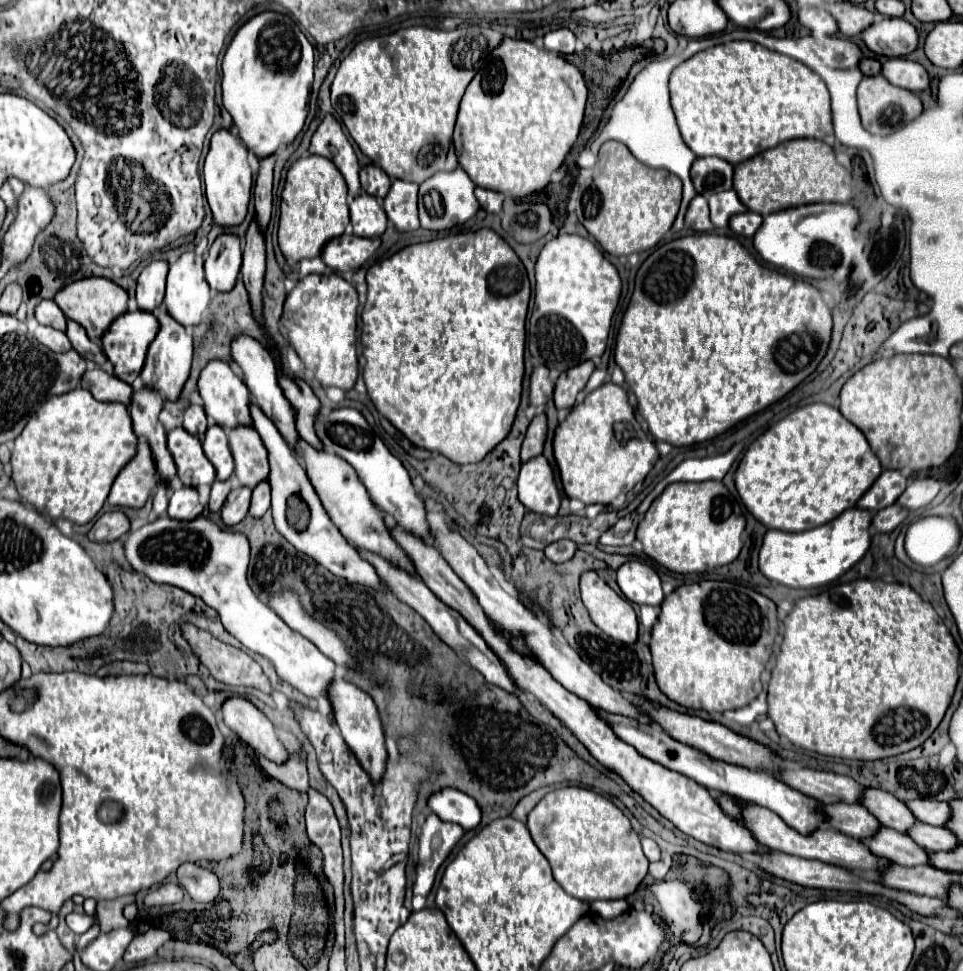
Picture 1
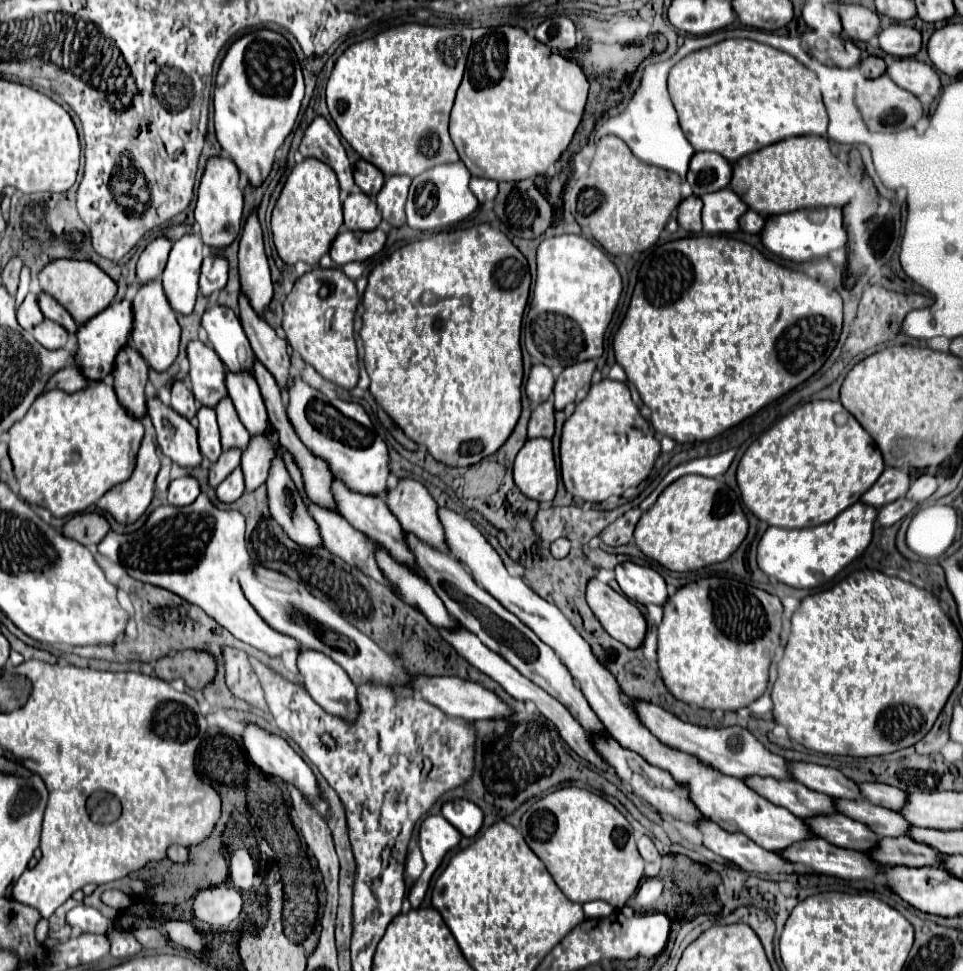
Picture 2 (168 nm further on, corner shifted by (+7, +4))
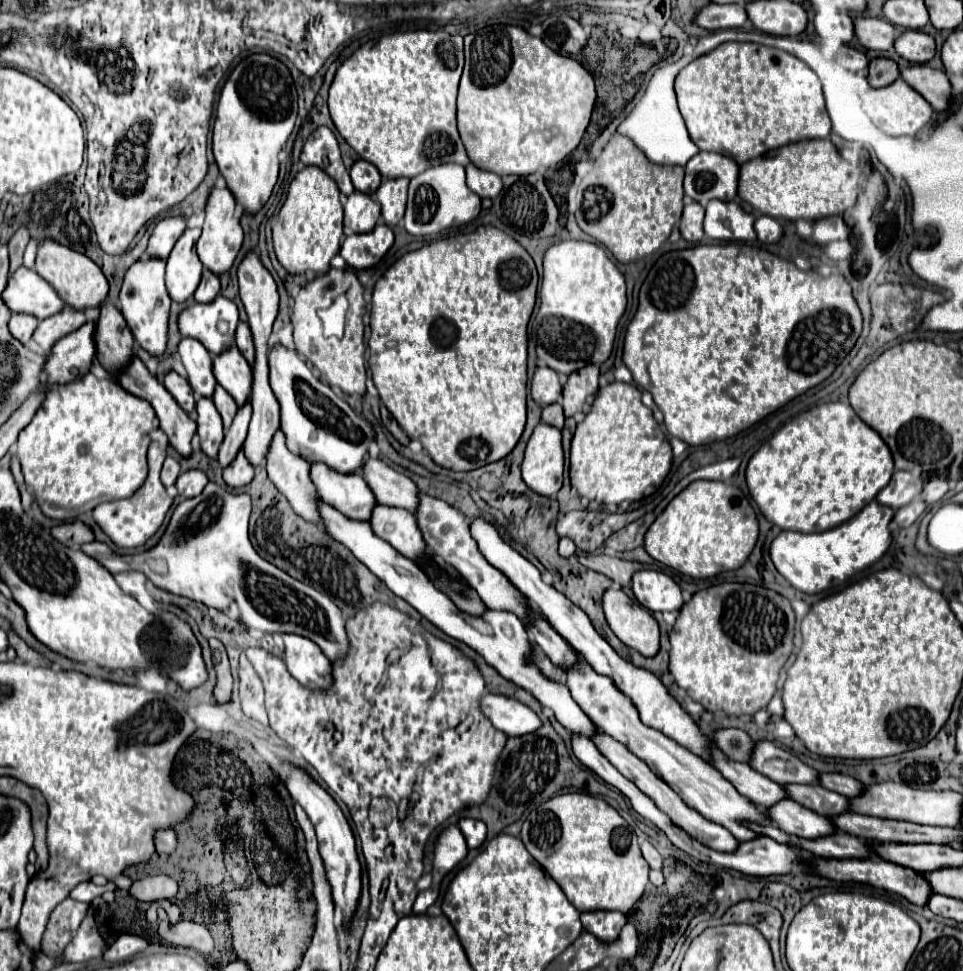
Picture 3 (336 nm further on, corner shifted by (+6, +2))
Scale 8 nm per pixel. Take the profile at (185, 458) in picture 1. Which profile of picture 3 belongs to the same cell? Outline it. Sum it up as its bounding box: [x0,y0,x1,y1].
[114,356,196,456]

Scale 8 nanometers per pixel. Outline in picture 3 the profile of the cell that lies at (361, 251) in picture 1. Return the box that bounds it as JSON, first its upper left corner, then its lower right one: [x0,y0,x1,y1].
[340,224,394,270]

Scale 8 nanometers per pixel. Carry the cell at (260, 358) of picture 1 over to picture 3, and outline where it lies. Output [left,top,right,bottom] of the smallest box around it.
[178,296,238,356]

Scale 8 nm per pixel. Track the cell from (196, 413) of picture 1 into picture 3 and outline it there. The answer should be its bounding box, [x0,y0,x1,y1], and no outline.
[164,370,196,412]

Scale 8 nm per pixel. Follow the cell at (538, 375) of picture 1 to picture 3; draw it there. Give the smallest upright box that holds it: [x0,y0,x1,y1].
[532,366,562,406]

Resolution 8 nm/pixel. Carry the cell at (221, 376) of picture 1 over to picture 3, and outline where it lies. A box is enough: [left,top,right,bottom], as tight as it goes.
[178,338,216,398]

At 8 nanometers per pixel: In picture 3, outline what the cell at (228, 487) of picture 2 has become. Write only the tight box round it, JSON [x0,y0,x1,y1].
[224,450,254,488]

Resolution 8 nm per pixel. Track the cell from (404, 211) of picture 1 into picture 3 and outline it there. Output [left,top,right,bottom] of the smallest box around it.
[376,178,408,226]

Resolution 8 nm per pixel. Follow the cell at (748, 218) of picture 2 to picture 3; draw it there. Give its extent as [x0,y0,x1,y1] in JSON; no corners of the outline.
[754,216,782,244]

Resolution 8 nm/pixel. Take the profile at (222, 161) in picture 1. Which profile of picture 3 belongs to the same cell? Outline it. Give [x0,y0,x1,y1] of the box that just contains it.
[196,188,242,276]

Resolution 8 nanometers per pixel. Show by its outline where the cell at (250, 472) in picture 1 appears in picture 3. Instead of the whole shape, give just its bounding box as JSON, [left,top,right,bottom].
[212,386,238,428]

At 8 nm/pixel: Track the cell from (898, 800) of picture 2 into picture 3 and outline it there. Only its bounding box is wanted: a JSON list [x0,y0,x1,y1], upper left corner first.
[818,774,864,798]

